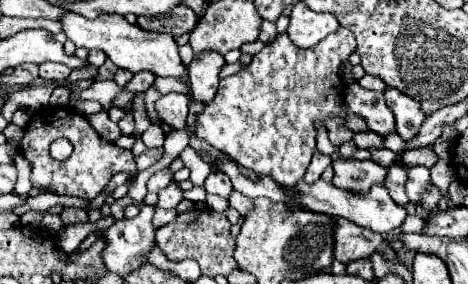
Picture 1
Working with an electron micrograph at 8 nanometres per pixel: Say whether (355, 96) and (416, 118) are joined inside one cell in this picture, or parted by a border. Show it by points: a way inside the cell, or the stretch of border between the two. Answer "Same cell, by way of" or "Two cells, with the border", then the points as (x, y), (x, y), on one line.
Two cells, with the border (384, 92), (385, 102), (387, 103), (387, 106), (393, 111), (393, 116), (395, 117), (396, 133)

